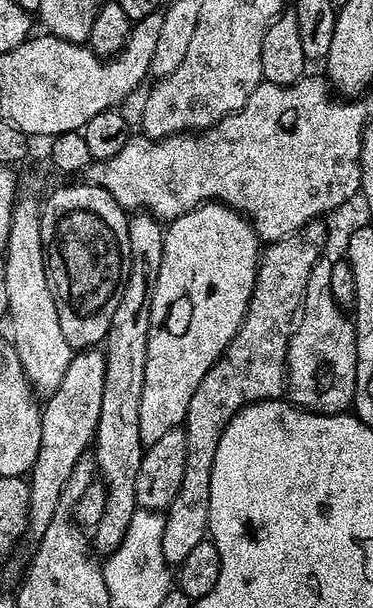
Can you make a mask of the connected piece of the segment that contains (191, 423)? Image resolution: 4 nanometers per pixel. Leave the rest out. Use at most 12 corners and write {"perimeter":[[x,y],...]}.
{"perimeter":[[314,220],[262,249],[243,324],[187,404],[163,556],[206,541],[211,464],[244,406],[280,399]]}

